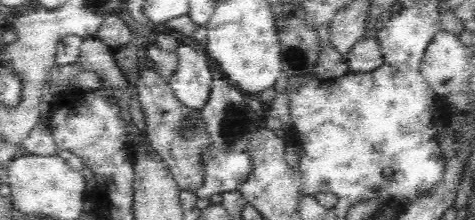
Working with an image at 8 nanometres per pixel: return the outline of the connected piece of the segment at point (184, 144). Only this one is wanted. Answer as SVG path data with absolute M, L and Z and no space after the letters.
M153 68L139 70L137 87L147 129L142 132L148 145L165 162L181 191L191 193L201 189L205 181L205 156L210 150L207 125L197 109L183 105L175 96L168 81Z

